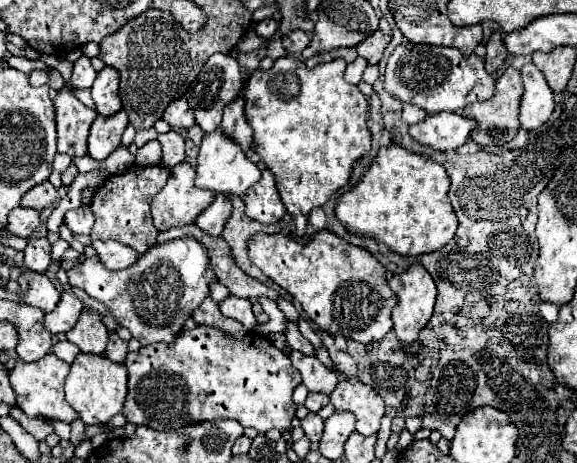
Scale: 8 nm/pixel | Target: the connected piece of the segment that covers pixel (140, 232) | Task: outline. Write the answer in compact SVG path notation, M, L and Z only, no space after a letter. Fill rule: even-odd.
M132 165L126 173L112 175L102 187L96 189L94 199L92 199L92 211L96 217L96 223L90 231L92 239L114 239L122 245L132 247L138 253L146 253L150 247L156 245L156 235L158 229L152 225L152 215L150 215L150 203L156 193L162 191L162 187L168 181L170 171L164 165L150 165L150 167L140 167Z

